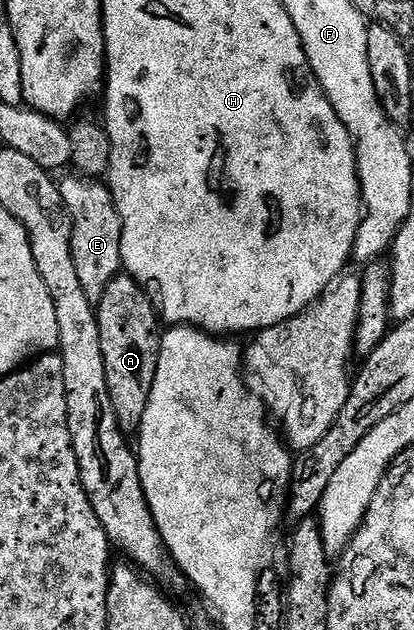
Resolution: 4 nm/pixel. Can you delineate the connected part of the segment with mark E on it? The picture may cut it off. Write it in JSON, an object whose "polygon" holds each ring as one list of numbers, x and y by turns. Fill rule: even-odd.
{"polygon":[[70,175,64,180,60,179,58,185,63,205,71,215,73,262,77,265,77,275,85,294,93,302,98,302,101,294,105,294,105,286,109,286,109,282,113,282,113,278,120,275,123,268,121,258,123,223,110,187,102,179]]}

